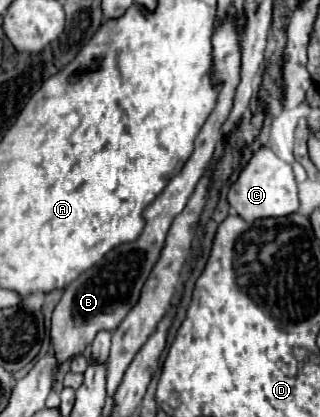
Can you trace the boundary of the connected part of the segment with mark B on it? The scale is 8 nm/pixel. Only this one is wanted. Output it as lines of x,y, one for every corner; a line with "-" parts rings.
227,17
227,21
217,27
217,31
213,33
211,45
213,45
211,79
213,83
221,83
221,87
219,87
215,109
211,111
207,123
203,125
203,129
199,131
195,139
195,151
183,165
183,171
177,177
173,177
163,189
163,193
145,209
143,213
145,229
141,231
141,235
135,241
129,241
129,243
123,243
111,249
97,265
87,269
69,287
65,287
63,297
57,303
53,317
51,317
51,349
57,359
57,365
63,365
65,361
81,355
87,349
87,345
91,345
91,341
95,339
99,331
115,331
119,323
125,319
125,315
137,305
141,289
159,259
159,253
163,249
167,231
175,215
183,211
183,207
187,205
187,199
191,197
191,191
195,189
195,183
199,181
199,175
203,175
203,171
207,169
207,163
211,163
215,145
221,139
221,125
227,121
227,115
231,113
235,87
239,85
241,55
239,55
239,33
237,33
237,25
233,17

